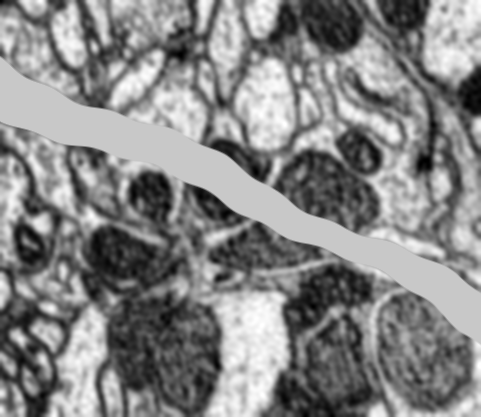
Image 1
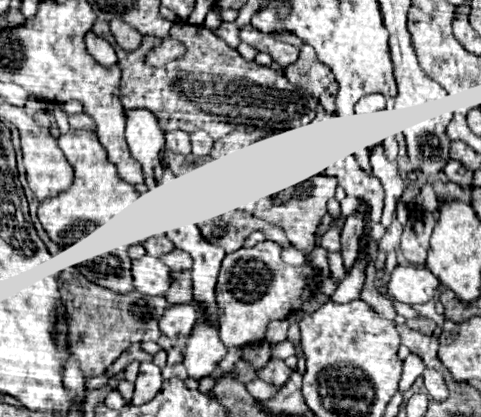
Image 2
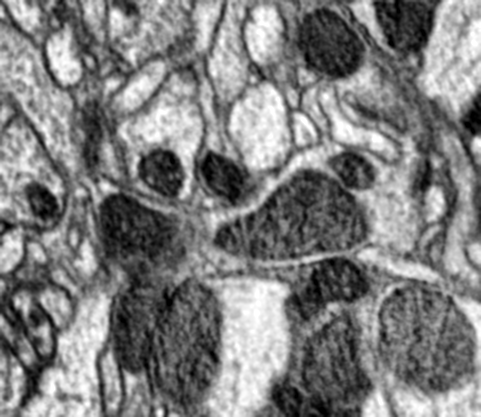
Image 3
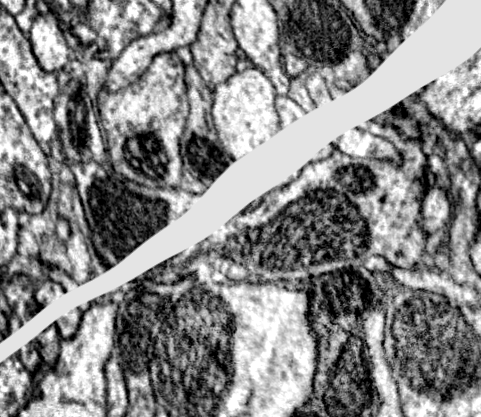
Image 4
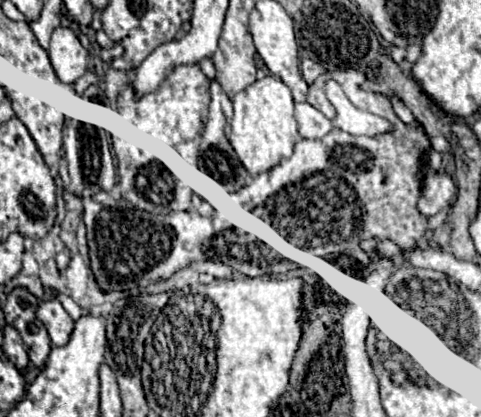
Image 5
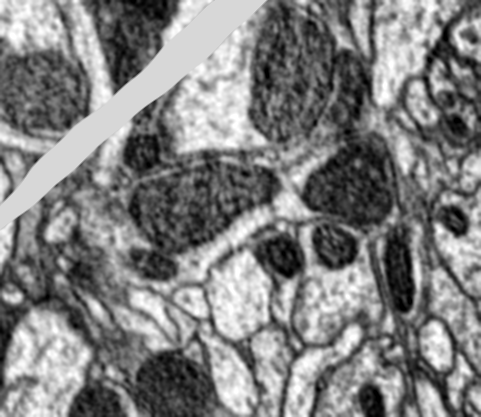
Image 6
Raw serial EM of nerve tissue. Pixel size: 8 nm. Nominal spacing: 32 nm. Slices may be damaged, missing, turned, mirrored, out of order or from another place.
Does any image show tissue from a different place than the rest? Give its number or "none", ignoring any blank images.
2

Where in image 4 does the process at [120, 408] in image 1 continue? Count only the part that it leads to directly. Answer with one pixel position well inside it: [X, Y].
[117, 399]

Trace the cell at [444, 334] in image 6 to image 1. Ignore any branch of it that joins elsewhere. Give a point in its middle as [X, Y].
[68, 31]

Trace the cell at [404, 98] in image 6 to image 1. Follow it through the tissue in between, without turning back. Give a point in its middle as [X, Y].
[49, 331]

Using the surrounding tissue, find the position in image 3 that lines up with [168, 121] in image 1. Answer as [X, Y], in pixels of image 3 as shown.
[164, 133]

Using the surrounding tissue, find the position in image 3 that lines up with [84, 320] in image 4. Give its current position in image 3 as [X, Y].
[79, 315]

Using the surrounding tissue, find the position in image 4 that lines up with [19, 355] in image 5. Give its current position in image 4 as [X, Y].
[28, 351]

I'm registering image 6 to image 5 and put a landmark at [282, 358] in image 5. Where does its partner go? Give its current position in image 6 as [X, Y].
[190, 86]

